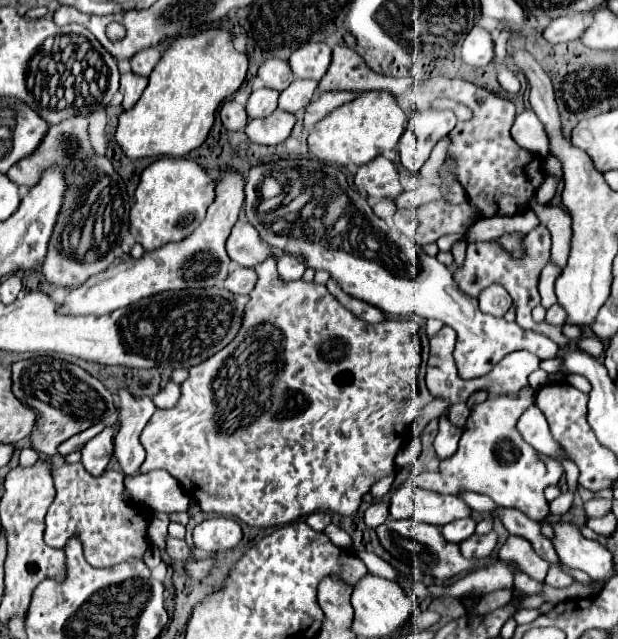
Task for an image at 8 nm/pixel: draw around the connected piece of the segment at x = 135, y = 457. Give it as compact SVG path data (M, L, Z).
M120 389L120 429L116 435L114 457L120 461L124 475L136 477L140 475L140 467L144 463L144 447L138 437L156 411L156 405L150 397L132 397L128 391Z

